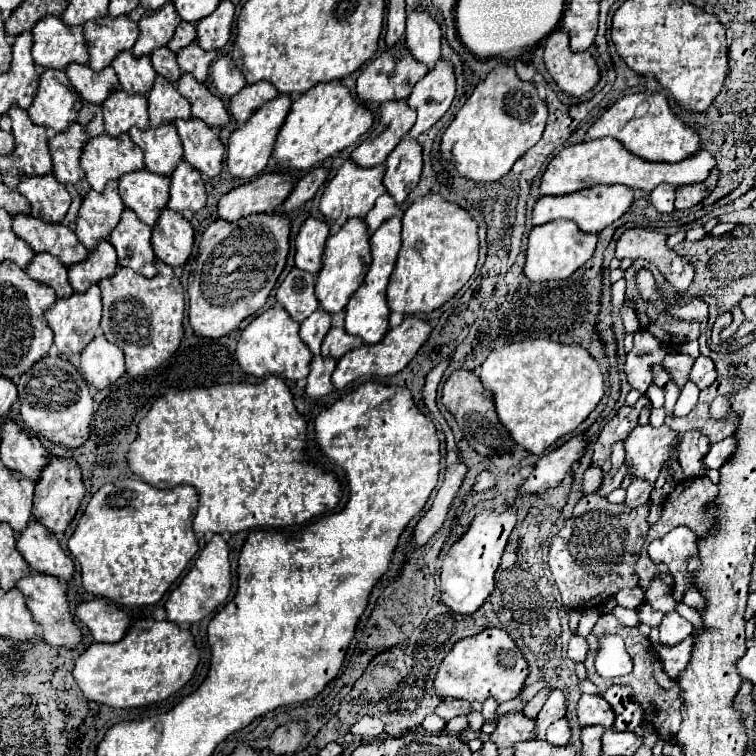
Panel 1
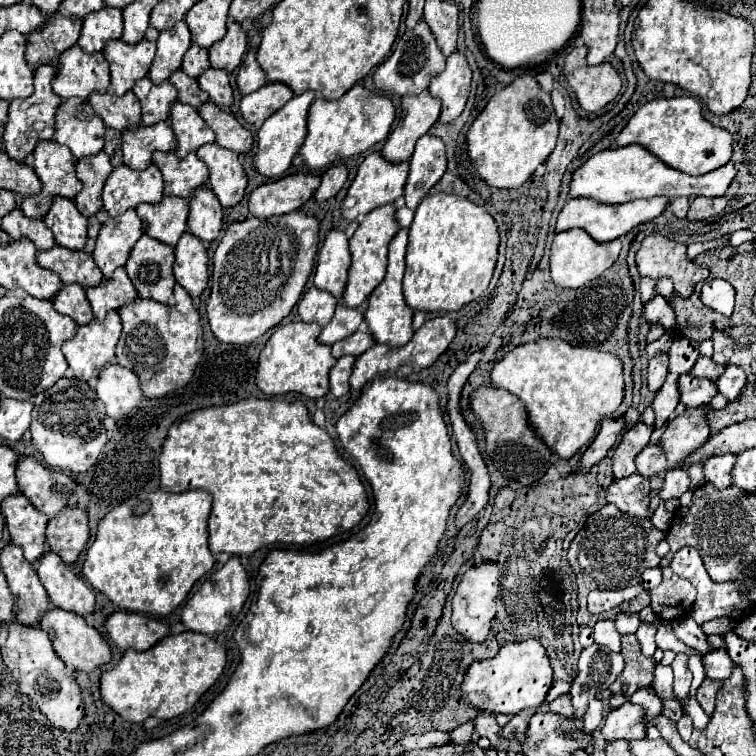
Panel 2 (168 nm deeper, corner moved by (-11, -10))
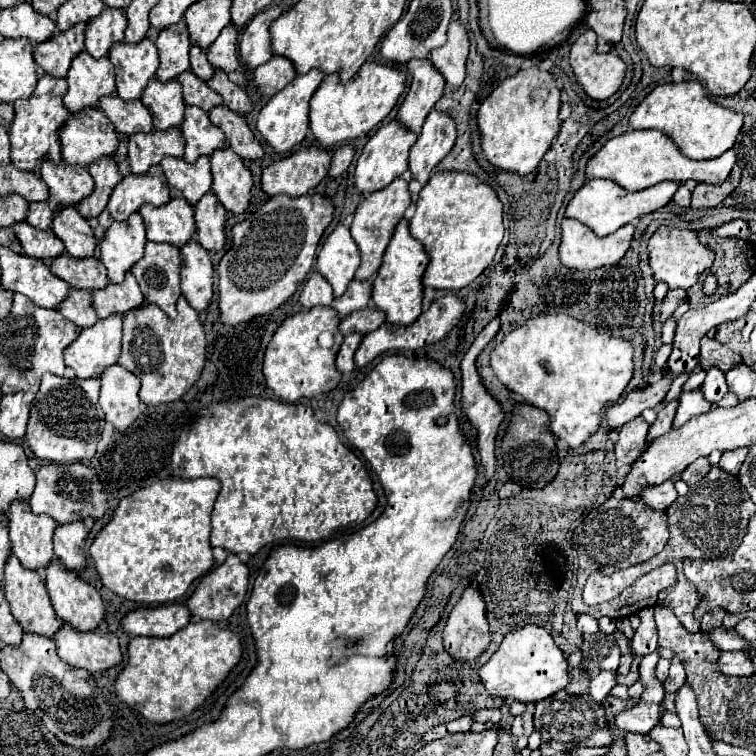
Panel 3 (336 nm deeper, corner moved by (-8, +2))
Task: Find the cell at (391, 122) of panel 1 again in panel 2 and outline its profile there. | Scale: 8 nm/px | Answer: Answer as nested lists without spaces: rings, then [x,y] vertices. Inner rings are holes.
[[[421,92],[419,96],[403,96],[401,108],[401,124],[393,128],[381,150],[389,162],[409,160],[417,140],[439,120],[441,112],[439,98],[433,98],[429,92]]]

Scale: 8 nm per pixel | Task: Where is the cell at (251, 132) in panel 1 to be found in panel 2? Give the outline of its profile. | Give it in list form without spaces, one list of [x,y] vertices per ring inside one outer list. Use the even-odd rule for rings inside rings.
[[[303,92],[299,96],[293,96],[281,110],[277,110],[273,116],[269,116],[263,126],[257,132],[257,152],[255,152],[255,168],[267,178],[281,178],[285,170],[291,166],[295,154],[299,152],[301,144],[307,136],[307,112],[311,102],[315,100],[315,92]]]

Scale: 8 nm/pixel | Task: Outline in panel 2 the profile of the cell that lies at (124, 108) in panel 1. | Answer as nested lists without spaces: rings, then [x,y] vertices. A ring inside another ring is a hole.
[[[169,122],[125,130],[121,150],[123,150],[123,162],[129,168],[143,170],[151,164],[151,154],[155,150],[175,152],[175,134],[171,132]]]

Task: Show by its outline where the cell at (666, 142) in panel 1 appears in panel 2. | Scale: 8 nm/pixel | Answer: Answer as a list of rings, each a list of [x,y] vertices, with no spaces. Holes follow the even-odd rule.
[[[695,96],[655,98],[643,104],[621,130],[615,144],[617,146],[641,144],[667,166],[691,176],[707,174],[711,170],[725,166],[731,160],[733,152],[733,136],[703,118],[701,102]]]

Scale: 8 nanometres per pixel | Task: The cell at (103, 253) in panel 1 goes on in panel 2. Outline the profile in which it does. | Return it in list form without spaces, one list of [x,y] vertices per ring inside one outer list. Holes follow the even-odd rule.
[[[117,268],[111,280],[103,280],[99,286],[87,288],[87,298],[91,302],[95,318],[103,320],[107,312],[131,304],[131,300],[137,298],[137,290],[131,284],[125,268]]]

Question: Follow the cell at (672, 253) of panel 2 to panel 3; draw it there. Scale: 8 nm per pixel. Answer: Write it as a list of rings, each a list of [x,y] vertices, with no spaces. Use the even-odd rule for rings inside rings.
[[[660,226],[648,240],[648,262],[658,282],[666,282],[670,288],[684,288],[696,284],[698,276],[708,270],[714,262],[714,252],[698,242],[694,230],[680,230],[670,226]]]

